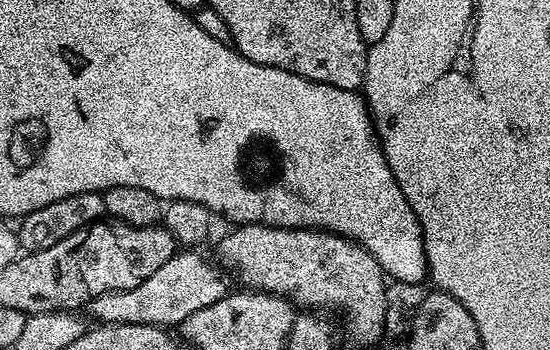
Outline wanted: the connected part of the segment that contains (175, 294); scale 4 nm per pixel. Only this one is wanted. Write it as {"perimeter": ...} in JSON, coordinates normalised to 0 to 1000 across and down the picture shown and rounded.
{"perimeter":[[[335,709],[313,729],[280,789],[265,789],[258,811],[235,829],[209,829],[178,846],[164,869],[164,889],[182,926],[273,926],[300,937],[325,934],[338,903],[353,903],[360,880],[375,880],[416,837],[418,817],[407,797],[409,774],[391,746],[364,729],[356,709]]]}

